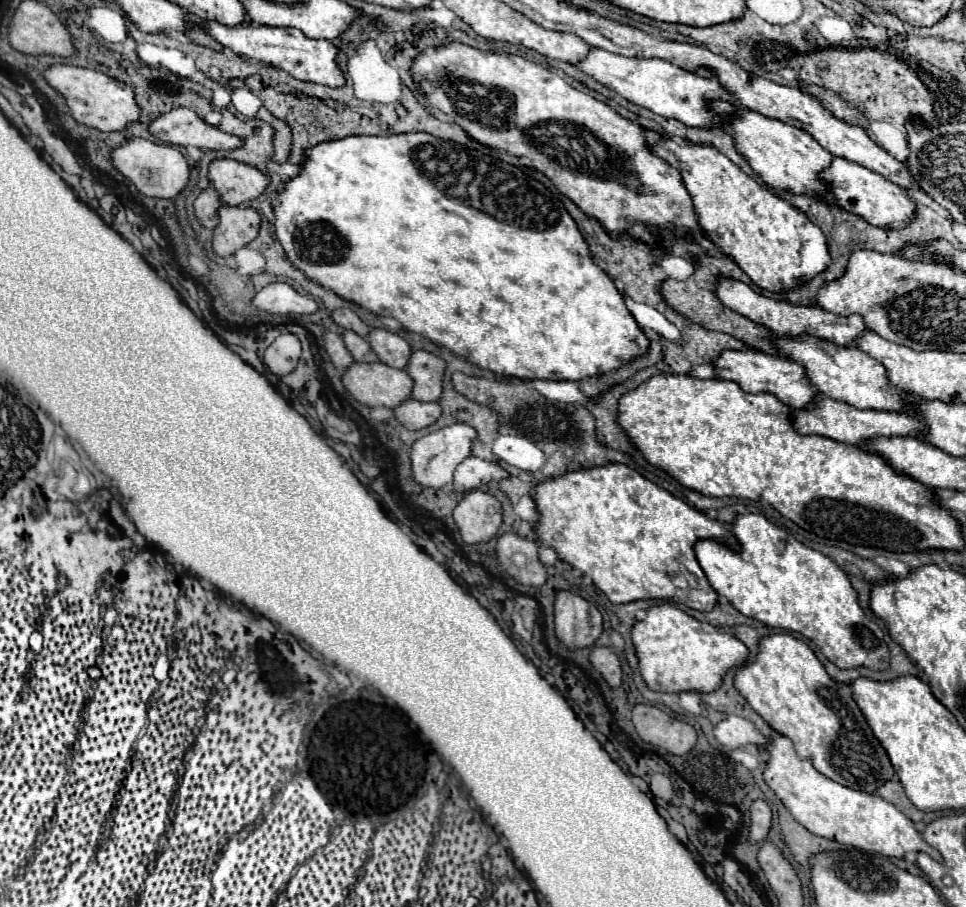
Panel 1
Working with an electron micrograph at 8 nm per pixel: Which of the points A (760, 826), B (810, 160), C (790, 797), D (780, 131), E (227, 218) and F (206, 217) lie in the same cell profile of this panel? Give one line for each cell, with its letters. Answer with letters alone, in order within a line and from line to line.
A
B D
C
E
F

